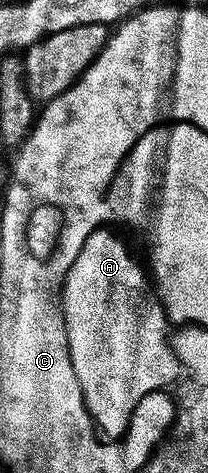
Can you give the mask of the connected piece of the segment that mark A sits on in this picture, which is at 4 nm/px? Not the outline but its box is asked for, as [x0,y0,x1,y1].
[62,228,183,440]

